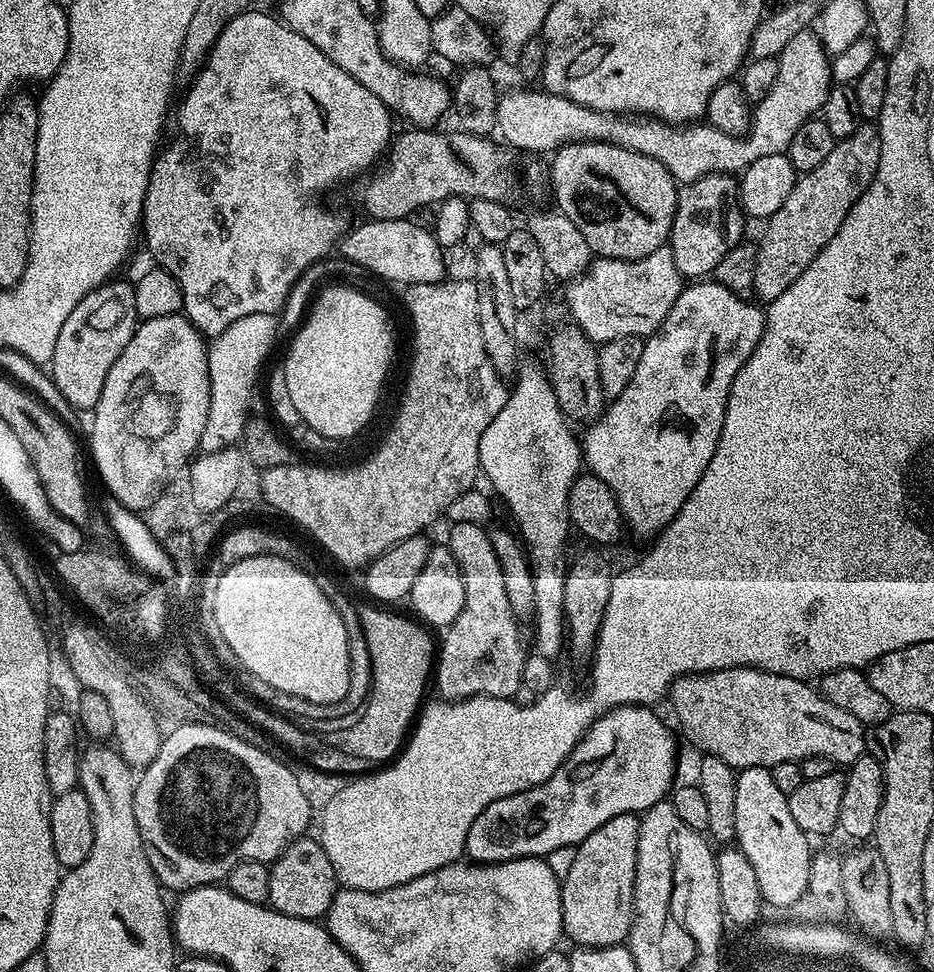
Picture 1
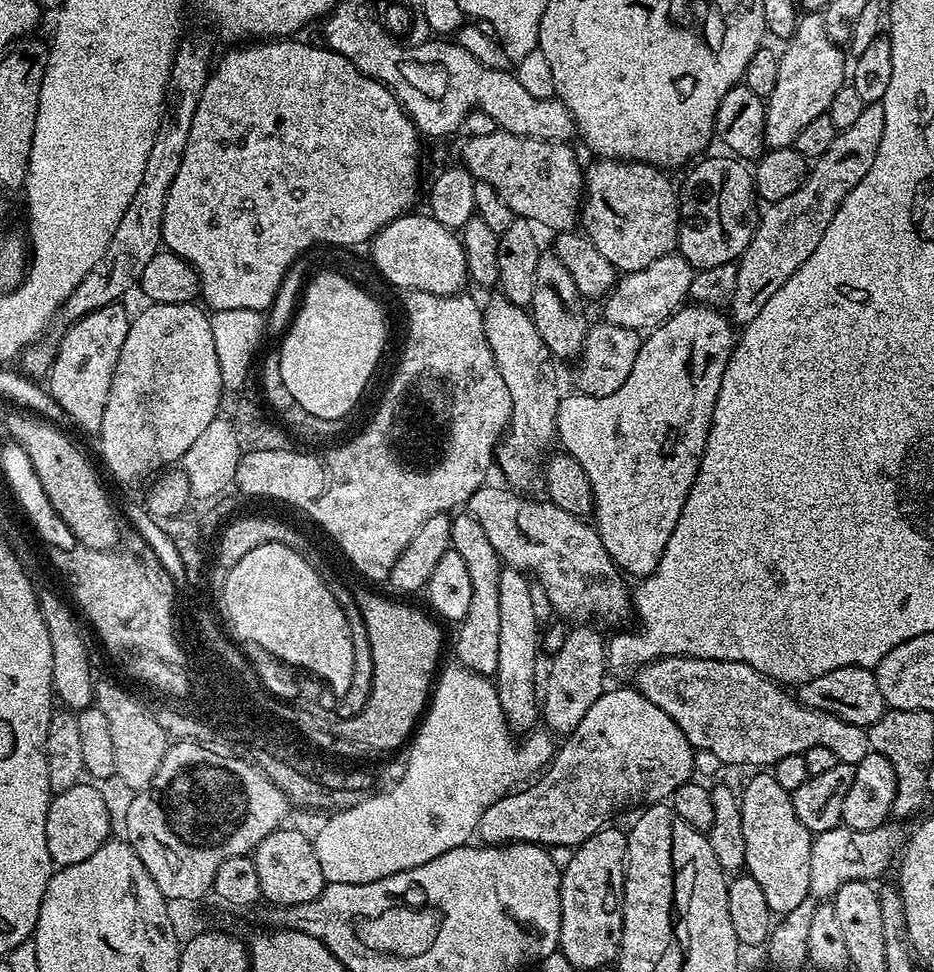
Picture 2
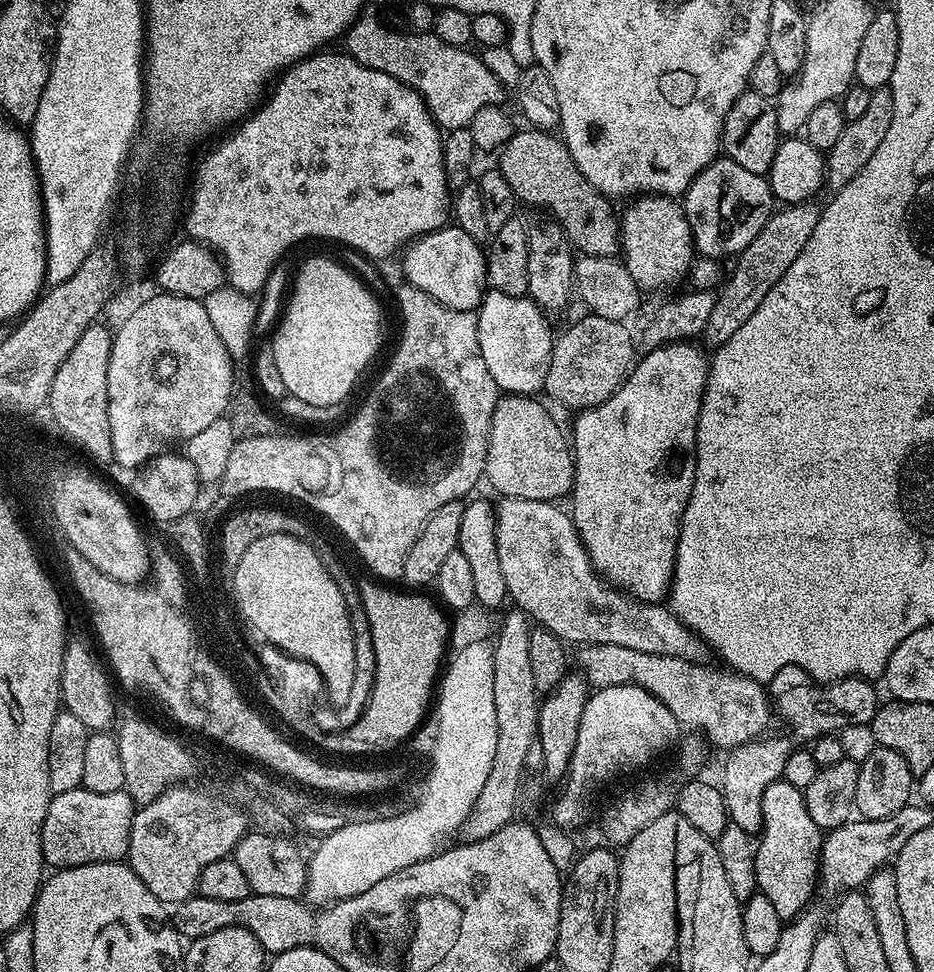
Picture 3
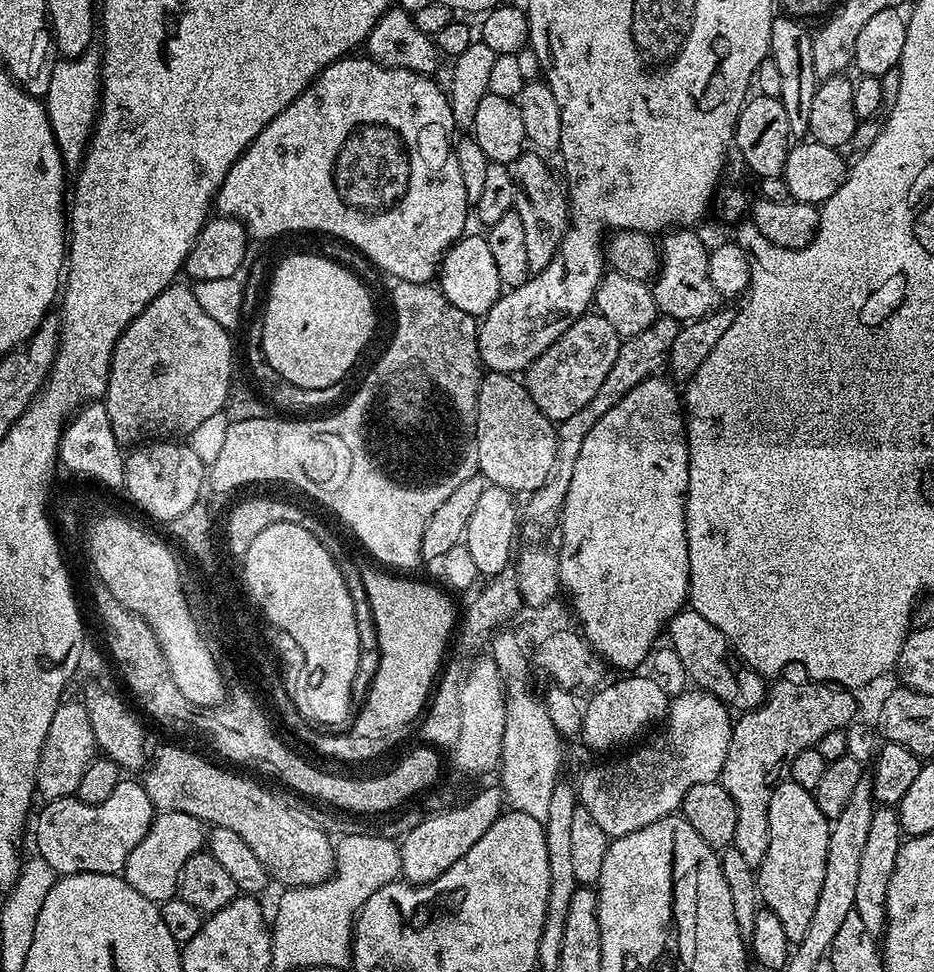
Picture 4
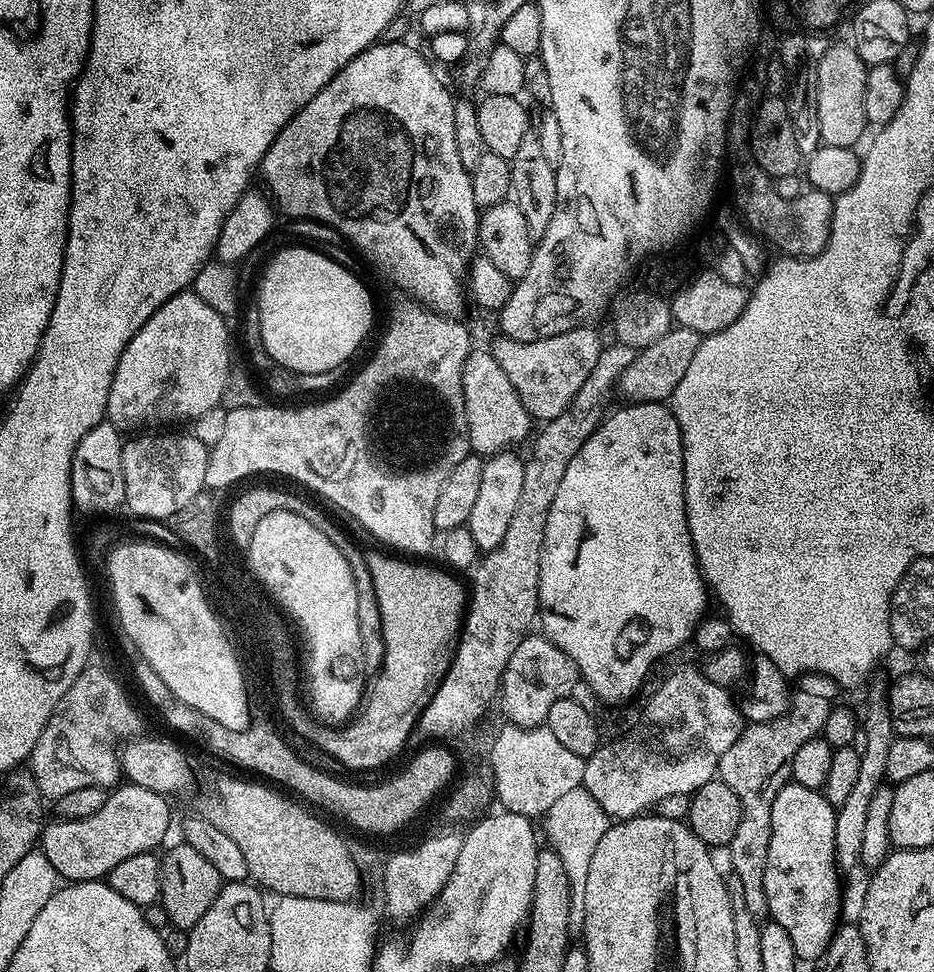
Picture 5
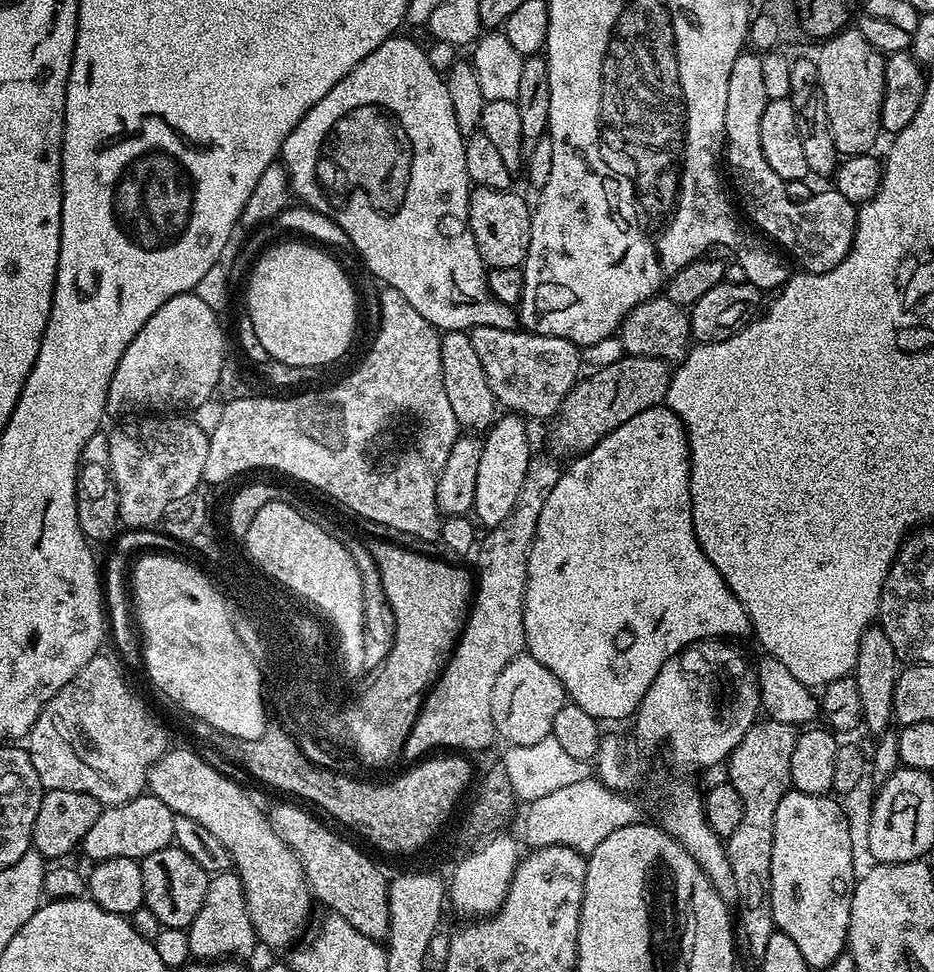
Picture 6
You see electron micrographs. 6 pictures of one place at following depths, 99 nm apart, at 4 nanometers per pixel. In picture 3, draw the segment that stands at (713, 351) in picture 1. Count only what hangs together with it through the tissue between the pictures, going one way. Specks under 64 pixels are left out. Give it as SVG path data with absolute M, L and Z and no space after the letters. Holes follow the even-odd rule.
M677 342L645 351L645 356L641 360L639 357L624 377L618 391L598 406L577 411L572 432L570 428L570 447L576 466L570 493L572 521L593 568L613 588L619 588L637 600L663 601L676 565L680 515L686 510L692 493L696 427L710 363L709 357L700 353L701 345L697 344Z

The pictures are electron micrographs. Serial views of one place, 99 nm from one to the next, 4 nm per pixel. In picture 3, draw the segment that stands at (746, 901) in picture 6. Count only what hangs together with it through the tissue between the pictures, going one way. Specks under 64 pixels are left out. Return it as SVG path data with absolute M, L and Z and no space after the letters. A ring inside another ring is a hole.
M849 676L847 680L804 683L808 684L796 684L774 700L778 716L788 723L789 730L800 739L800 742L811 742L819 736L839 733L847 724L871 725L878 707L871 679ZM761 738L751 740L742 746L731 749L724 760L724 777L718 780L718 787L724 794L724 801L728 807L729 821L739 829L756 834L763 829L762 822L762 794L766 786L781 779L786 766L789 749L784 748L780 740Z

